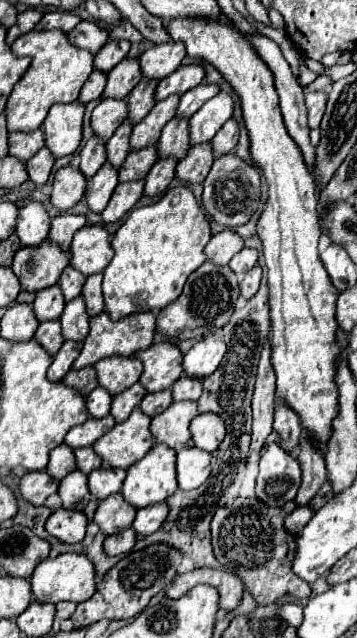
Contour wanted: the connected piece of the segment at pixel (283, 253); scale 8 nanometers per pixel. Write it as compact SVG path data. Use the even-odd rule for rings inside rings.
M170 20L168 32L174 42L182 42L186 46L186 54L190 58L204 60L212 64L224 80L230 82L232 90L240 98L242 106L242 118L244 126L248 130L248 142L250 142L250 156L252 164L262 170L268 184L268 200L266 206L256 222L256 232L264 246L264 260L268 266L268 288L270 288L270 320L272 320L272 366L276 372L276 396L282 398L292 410L298 412L302 426L310 436L314 436L318 442L326 442L330 438L332 430L332 418L338 414L338 388L334 384L336 376L336 358L338 358L338 346L336 346L336 298L338 290L334 284L330 284L330 276L326 276L326 268L318 254L318 238L322 234L320 222L318 222L318 196L316 196L316 182L310 172L310 168L304 162L304 156L290 138L280 106L278 106L278 94L272 82L272 72L268 66L258 58L258 54L252 50L248 40L244 40L242 34L238 34L234 28L220 26L214 20Z

